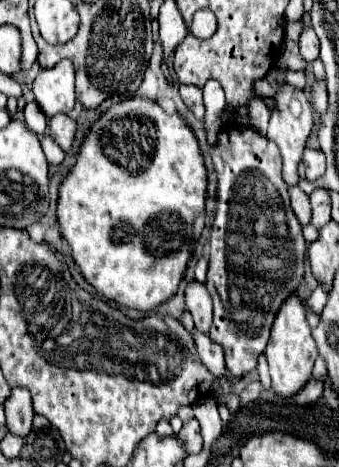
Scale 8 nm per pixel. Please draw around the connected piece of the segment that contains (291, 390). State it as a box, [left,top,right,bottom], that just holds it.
[265,294,317,398]

